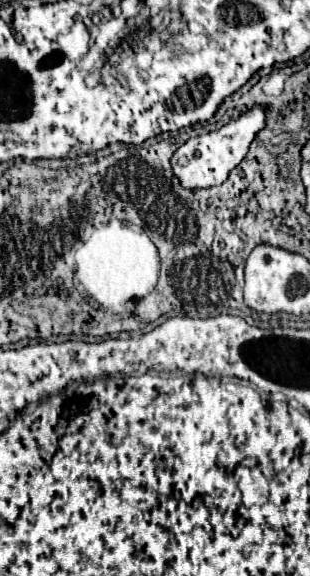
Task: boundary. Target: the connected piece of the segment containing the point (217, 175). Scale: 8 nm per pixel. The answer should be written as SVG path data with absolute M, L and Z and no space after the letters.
M255 106L249 112L241 114L237 120L225 124L223 128L215 130L215 132L207 132L195 138L189 138L183 146L179 146L175 150L175 154L171 156L171 168L173 168L173 176L181 182L183 188L209 188L209 186L219 186L227 180L229 172L239 166L239 162L245 158L251 140L255 138L255 134L265 128L265 112L263 108Z

